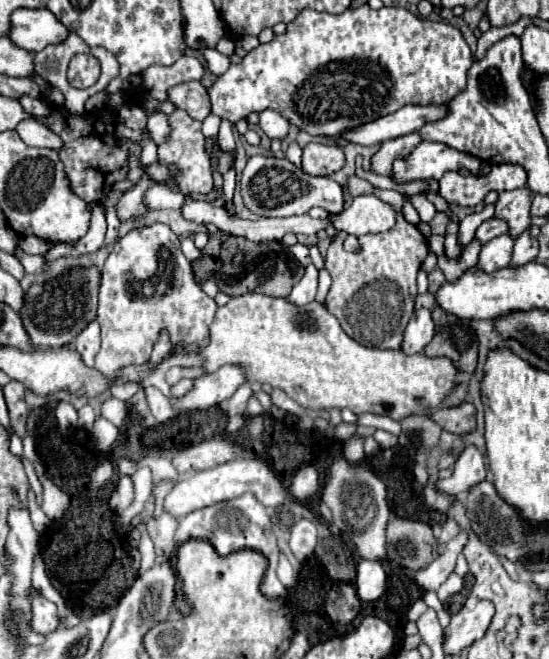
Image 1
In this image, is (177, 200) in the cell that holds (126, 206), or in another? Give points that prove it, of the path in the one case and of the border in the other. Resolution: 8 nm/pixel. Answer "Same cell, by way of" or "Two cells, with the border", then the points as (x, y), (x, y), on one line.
Two cells, with the border (149, 212), (149, 208), (145, 205), (145, 195), (151, 187), (164, 185), (169, 187), (171, 191), (179, 191)

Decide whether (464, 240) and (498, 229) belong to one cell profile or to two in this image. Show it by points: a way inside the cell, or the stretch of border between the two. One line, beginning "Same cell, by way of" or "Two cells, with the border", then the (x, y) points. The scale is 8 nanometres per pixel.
Two cells, with the border (475, 238), (475, 231), (479, 228), (479, 225), (481, 225), (483, 221), (488, 221), (489, 219), (494, 218)

